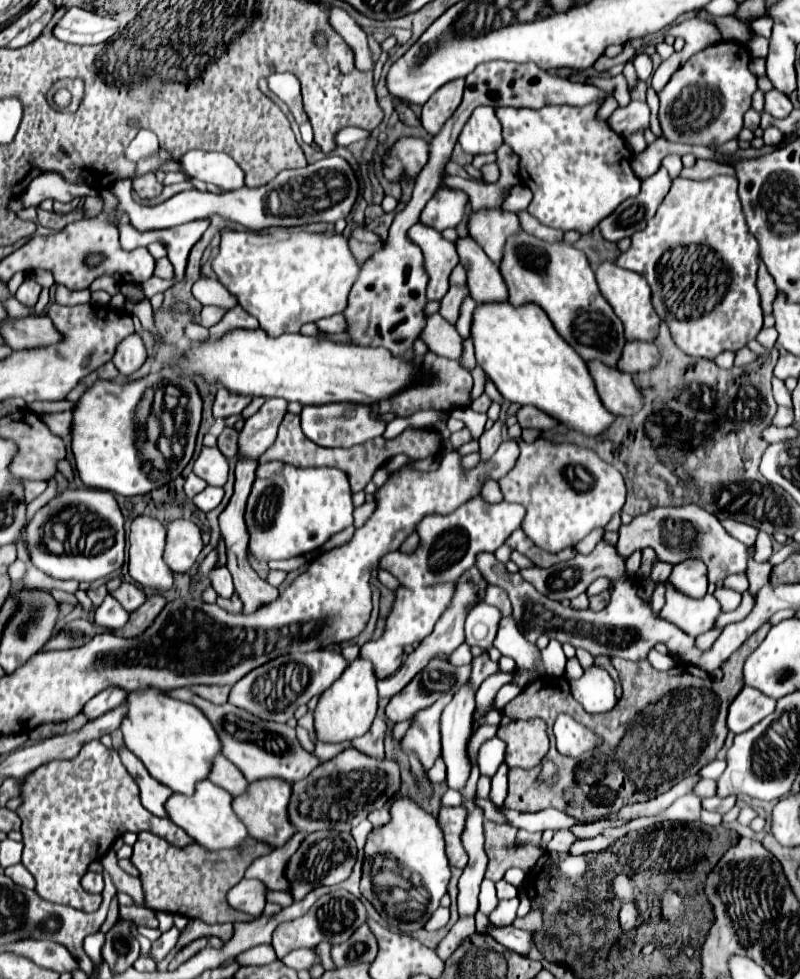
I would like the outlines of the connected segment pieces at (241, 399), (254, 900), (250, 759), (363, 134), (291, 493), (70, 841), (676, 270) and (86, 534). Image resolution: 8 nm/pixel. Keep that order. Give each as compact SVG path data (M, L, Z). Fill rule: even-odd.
M219 387L213 403L213 417L227 419L231 415L239 415L251 403L251 399L253 399L251 395L237 395L225 387Z
M241 879L233 889L227 893L227 901L231 907L245 911L253 917L259 917L265 907L265 893L267 887L257 879Z
M173 689L169 691L171 697L193 703L197 709L203 711L203 715L211 721L213 729L219 733L221 741L221 755L225 755L233 765L245 775L247 781L257 781L263 777L279 777L285 781L297 781L299 777L307 777L315 765L319 765L319 759L301 749L295 729L289 725L279 725L271 721L263 721L259 717L251 717L251 713L243 709L235 709L229 703L223 705L213 705L207 699L201 699L199 695L191 693L189 689Z
M345 127L335 135L335 143L337 143L335 147L349 147L351 143L361 141L361 139L367 139L367 131L355 129L355 127Z
M281 461L259 463L255 471L255 483L247 501L245 521L249 527L249 551L257 559L273 561L273 559L291 559L297 555L311 553L319 549L331 535L341 529L353 525L353 501L347 475L335 467L319 467L319 469L299 469Z
M101 741L85 743L79 755L69 761L49 761L37 767L19 785L19 791L21 805L15 813L23 821L23 865L35 877L35 889L43 899L73 909L87 913L99 909L101 895L83 893L79 881L89 863L101 859L123 833L149 831L175 847L195 843L173 821L155 817L141 805L135 779L123 769L117 751L107 749Z
M677 177L673 179L673 185L669 189L669 193L665 195L663 203L659 205L655 217L647 223L647 227L639 233L635 233L631 237L631 249L621 253L621 257L617 259L617 265L623 267L623 269L629 269L629 271L635 271L639 275L643 275L651 287L651 303L657 311L657 315L667 323L669 331L671 331L671 337L675 341L675 345L685 351L687 355L691 357L701 357L701 359L715 359L721 351L737 351L741 347L745 347L747 341L755 339L757 333L761 331L763 327L763 311L761 311L761 303L759 303L759 291L755 287L755 281L757 281L757 267L759 267L759 245L755 241L755 237L749 233L747 229L747 223L745 223L745 217L743 217L743 211L741 211L741 201L739 201L739 195L737 195L737 179L735 177L709 177L705 181L693 181L693 179L683 179L683 177Z
M67 487L43 509L37 511L27 527L27 549L31 553L31 563L55 579L75 579L93 583L117 571L125 557L125 529L123 515L117 507L115 497L109 491L99 489L75 489ZM53 527L63 527L69 537L65 539L65 549L61 555L53 553L47 545L47 531ZM71 529L81 529L73 531Z

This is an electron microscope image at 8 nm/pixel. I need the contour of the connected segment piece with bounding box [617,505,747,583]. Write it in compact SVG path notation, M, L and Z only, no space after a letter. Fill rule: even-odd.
M681 505L681 507L655 507L645 515L633 517L629 525L619 527L617 549L623 557L629 557L637 549L653 547L659 561L667 561L677 565L685 559L701 559L709 569L709 581L721 583L725 575L745 573L747 569L747 547L731 537L719 523L719 519L697 505Z

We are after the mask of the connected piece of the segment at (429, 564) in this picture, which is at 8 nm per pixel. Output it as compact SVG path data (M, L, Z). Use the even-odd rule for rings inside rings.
M481 493L471 497L467 505L455 509L455 513L425 515L415 531L419 533L419 545L413 553L391 551L379 561L379 569L389 571L401 587L431 587L449 581L457 581L469 567L475 565L475 557L481 551L497 551L509 535L521 527L525 517L525 509L521 505L511 505L507 501L487 503Z

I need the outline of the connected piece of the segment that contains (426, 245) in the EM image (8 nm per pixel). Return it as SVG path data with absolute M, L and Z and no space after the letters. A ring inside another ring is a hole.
M415 223L407 231L407 239L413 241L423 251L423 265L429 275L427 283L427 299L441 301L441 297L449 289L449 275L453 267L459 263L459 255L455 253L455 245L435 229L427 229L425 225Z

